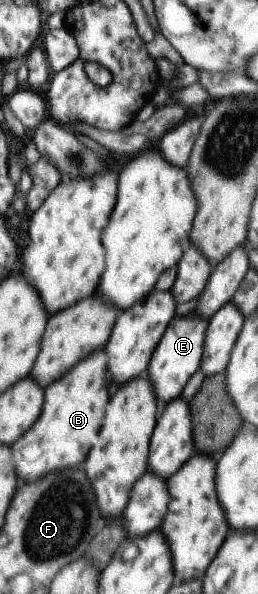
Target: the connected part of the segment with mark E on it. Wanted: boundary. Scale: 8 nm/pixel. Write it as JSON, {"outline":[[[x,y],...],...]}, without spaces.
{"outline":[[[194,310],[185,316],[175,316],[173,322],[169,324],[167,332],[163,335],[153,355],[148,372],[151,386],[157,394],[161,407],[177,400],[183,394],[187,382],[193,378],[193,374],[199,372],[205,356],[205,342],[207,342],[209,323],[210,320],[198,316],[197,310]]]}

